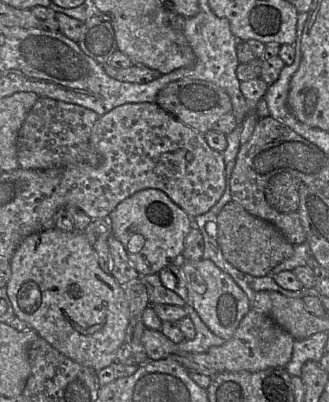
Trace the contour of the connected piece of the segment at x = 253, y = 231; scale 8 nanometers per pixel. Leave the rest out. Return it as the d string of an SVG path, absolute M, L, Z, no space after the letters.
M234 201L227 202L217 215L217 243L225 260L237 270L261 277L271 275L271 270L290 258L292 245L272 224L261 220Z

